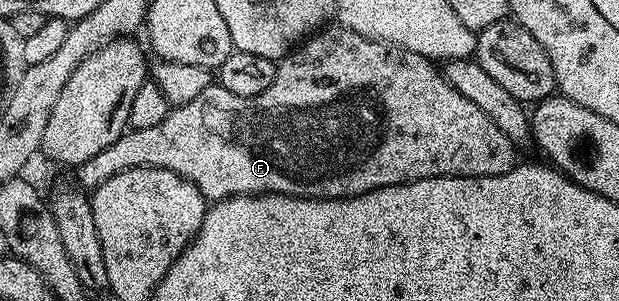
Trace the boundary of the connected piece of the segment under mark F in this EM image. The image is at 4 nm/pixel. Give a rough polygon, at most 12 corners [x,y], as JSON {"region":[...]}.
{"region":[[342,27],[78,166],[208,202],[492,177],[516,146],[428,58]]}

